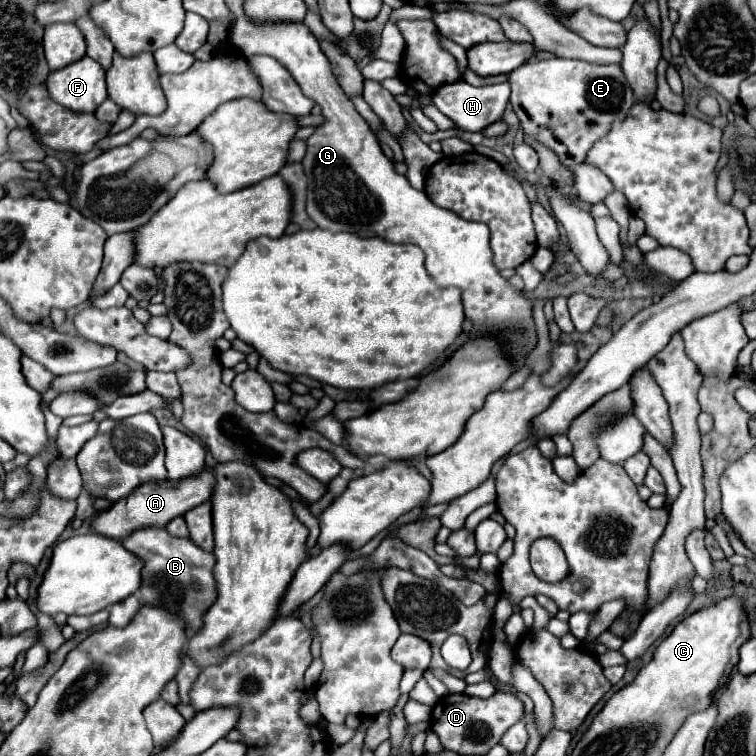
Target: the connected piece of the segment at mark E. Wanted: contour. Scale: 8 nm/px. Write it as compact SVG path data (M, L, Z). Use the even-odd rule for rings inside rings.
M549 58L549 60L535 60L527 62L521 68L513 70L509 74L509 84L511 84L511 104L515 114L521 120L523 132L535 136L539 142L549 146L561 160L563 166L577 166L585 160L585 154L589 148L603 138L609 132L611 122L617 118L625 118L627 110L633 106L635 98L631 94L631 86L623 76L623 70L619 66L593 66L583 60L567 60L567 58Z

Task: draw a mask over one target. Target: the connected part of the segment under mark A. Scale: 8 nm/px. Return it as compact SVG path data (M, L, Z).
M205 466L205 474L201 478L185 478L185 482L145 482L137 486L127 498L121 498L115 502L109 510L101 512L93 520L93 530L97 534L123 540L127 534L137 530L137 526L165 526L169 520L183 516L187 510L207 502L213 494L213 472L209 466Z

